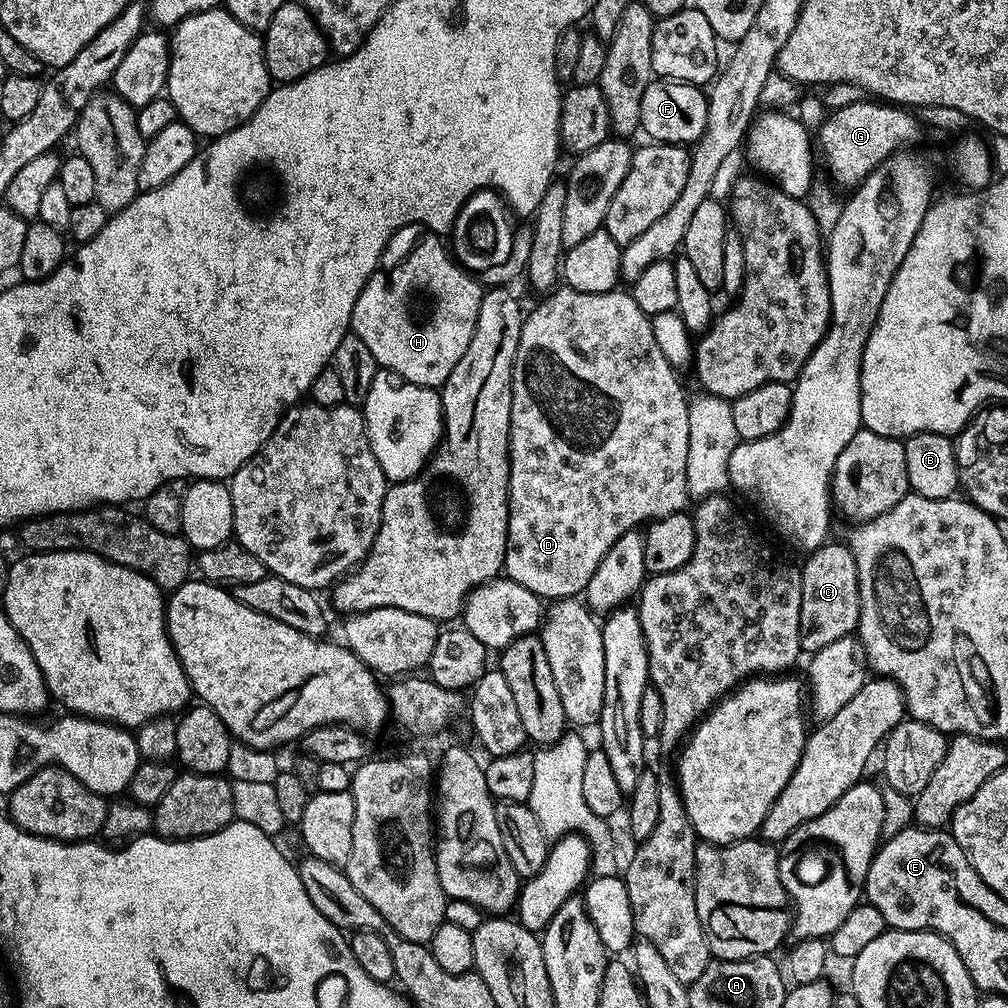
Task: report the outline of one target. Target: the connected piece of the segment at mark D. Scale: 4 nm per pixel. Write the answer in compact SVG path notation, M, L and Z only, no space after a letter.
M567 286L557 287L541 299L544 301L532 313L529 311L525 315L524 325L518 338L516 361L512 364L512 405L510 406L510 430L508 431L508 461L510 462L510 474L508 475L508 541L506 542L506 554L504 555L502 572L507 579L526 586L526 590L530 590L535 596L541 597L548 602L579 597L587 589L590 578L594 578L594 570L598 570L598 562L602 562L602 558L606 558L606 550L610 550L610 546L614 546L614 542L618 542L618 538L622 538L622 534L637 529L645 522L661 520L663 516L685 511L689 507L687 504L690 503L688 487L686 486L686 454L690 450L690 418L688 417L690 400L689 397L684 397L684 388L680 385L679 378L676 377L679 376L677 369L673 368L670 362L666 360L665 355L662 354L654 340L654 330L652 329L650 317L642 310L638 310L638 302L634 302L631 291L620 291L613 290L602 294L586 294L582 290L574 290Z

